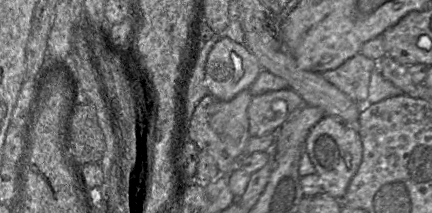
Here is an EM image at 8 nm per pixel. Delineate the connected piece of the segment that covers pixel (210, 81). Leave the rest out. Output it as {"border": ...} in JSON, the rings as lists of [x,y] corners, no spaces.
{"border":[[[222,38],[208,55],[206,86],[209,94],[230,101],[242,90],[249,89],[261,70],[258,59],[245,45]]]}

